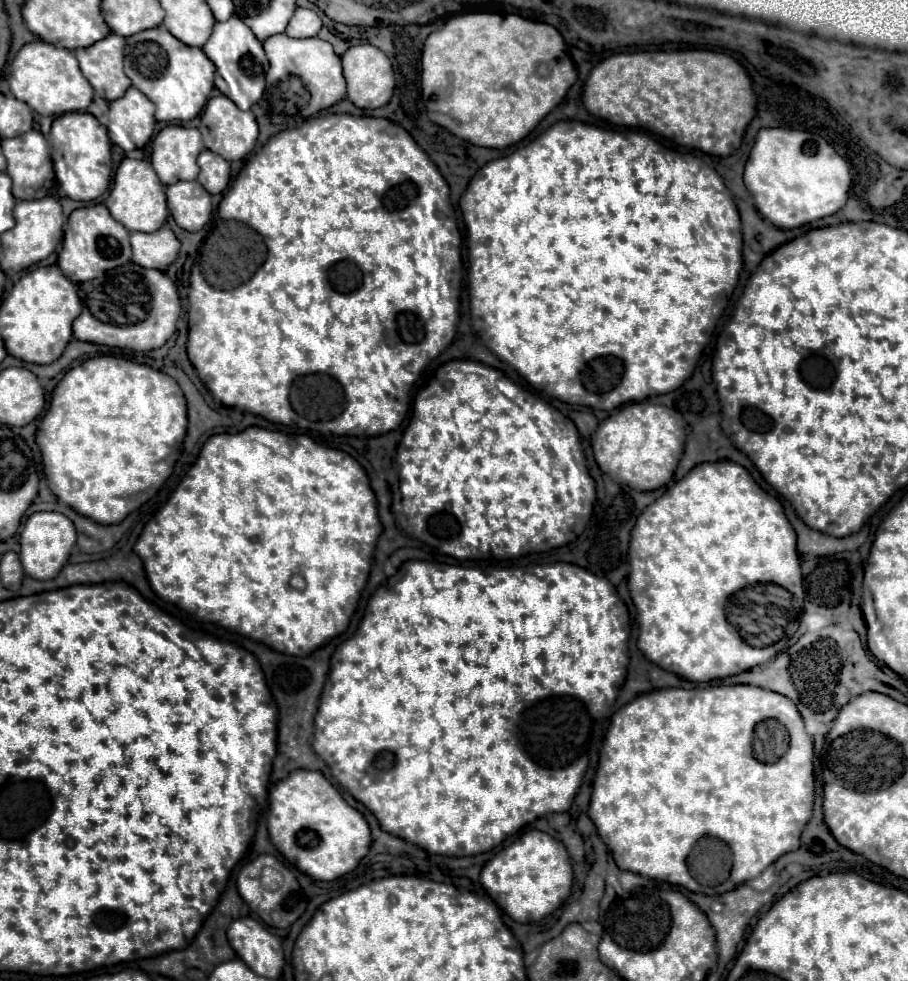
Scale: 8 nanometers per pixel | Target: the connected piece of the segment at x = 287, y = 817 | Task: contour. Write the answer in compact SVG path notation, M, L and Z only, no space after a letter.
M293 771L271 789L267 827L281 855L317 881L333 881L351 873L371 845L371 829L365 817L349 807L319 771Z

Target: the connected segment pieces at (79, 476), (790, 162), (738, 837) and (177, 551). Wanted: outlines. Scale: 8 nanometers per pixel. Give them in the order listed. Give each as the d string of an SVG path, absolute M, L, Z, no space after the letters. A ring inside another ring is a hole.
M101 354L73 367L55 387L49 409L37 429L37 445L43 455L43 467L49 489L77 513L95 523L121 523L131 511L139 509L159 491L171 475L187 431L187 403L181 387L169 375L147 365Z
M761 129L751 149L743 179L755 199L757 211L779 229L801 227L837 213L845 205L851 185L845 159L839 157L825 139L793 129Z
M717 685L701 691L657 689L621 707L611 717L609 727L611 747L607 729L607 743L603 743L593 781L589 817L621 869L681 885L695 893L713 893L711 889L719 885L727 893L735 885L759 877L777 857L799 849L799 835L811 819L815 795L813 739L805 733L801 715L787 697L753 685Z
M249 427L241 433L233 433L233 435L221 433L221 435L213 435L207 439L197 463L183 477L183 481L179 483L179 487L175 489L167 505L143 527L143 533L139 535L139 541L135 543L135 553L139 553L145 565L147 579L153 591L161 599L179 605L181 609L195 615L197 619L221 623L223 627L229 627L231 631L237 631L255 641L261 641L279 653L307 657L317 647L321 647L323 643L327 643L329 639L337 637L339 633L347 629L349 619L359 601L359 593L367 583L371 557L373 557L373 549L375 549L379 533L381 533L381 523L377 517L377 501L369 487L369 477L351 455L331 449L331 447L317 445L307 435L285 435L281 431ZM293 575L301 575L305 579L303 591L297 591L289 585L289 579Z

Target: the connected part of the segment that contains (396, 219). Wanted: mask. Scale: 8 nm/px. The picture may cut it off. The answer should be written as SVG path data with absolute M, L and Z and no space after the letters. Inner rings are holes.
M313 117L301 127L285 129L273 135L251 157L255 157L255 161L243 169L235 185L219 203L215 235L207 237L207 243L203 243L203 251L199 251L199 259L191 270L187 353L193 367L215 401L261 415L273 423L283 423L289 427L295 425L301 429L311 427L311 431L329 431L335 435L355 437L373 437L397 429L409 411L409 391L417 379L417 375L409 371L409 351L423 351L429 359L435 359L451 345L459 321L461 235L455 223L455 211L449 203L447 181L439 173L437 165L399 123L379 117ZM387 329L397 331L397 343L385 341Z

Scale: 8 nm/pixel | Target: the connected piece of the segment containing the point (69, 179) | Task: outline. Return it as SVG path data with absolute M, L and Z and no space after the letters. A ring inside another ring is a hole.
M65 113L51 125L49 141L53 147L53 169L59 181L60 197L75 201L93 201L103 195L109 187L111 177L111 141L107 129L91 113Z

